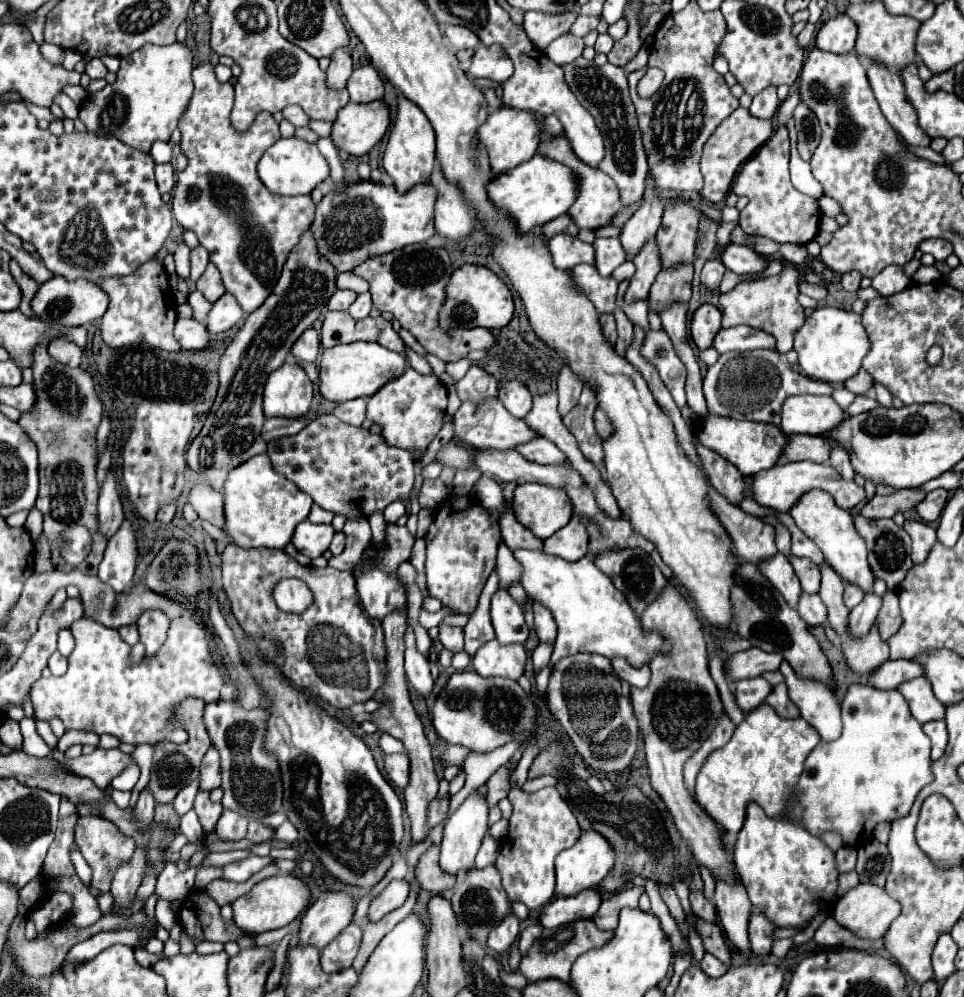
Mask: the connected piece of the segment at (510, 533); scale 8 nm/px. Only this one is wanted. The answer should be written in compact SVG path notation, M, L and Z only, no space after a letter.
M506 504L504 516L500 518L500 528L502 528L502 538L506 542L506 546L514 552L520 548L528 548L528 550L542 550L542 540L536 538L530 530L526 530L524 526L518 524L518 520L514 518L512 506Z

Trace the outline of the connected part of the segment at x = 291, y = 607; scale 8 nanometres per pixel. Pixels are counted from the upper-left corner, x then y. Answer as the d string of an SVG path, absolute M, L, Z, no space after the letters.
M282 580L274 588L276 604L286 612L304 612L310 606L312 594L300 580Z

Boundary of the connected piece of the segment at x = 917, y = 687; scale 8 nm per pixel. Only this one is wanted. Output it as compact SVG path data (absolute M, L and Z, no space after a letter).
M928 678L908 680L898 686L898 692L906 698L912 716L920 724L926 724L932 720L944 720L946 706L942 706L942 702L938 702L938 698L934 698Z

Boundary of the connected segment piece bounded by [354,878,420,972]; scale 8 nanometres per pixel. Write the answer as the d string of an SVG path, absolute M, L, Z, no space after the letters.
M410 878L410 894L408 894L406 902L404 902L398 910L386 914L382 920L378 920L378 922L368 922L368 924L364 926L362 946L360 946L360 952L358 952L356 960L354 960L354 968L356 968L358 972L364 968L368 956L374 952L374 948L378 946L378 942L380 942L400 920L404 920L404 918L412 912L412 908L414 908L414 904L416 904L416 898L418 898L418 892L420 892L418 882L416 882L414 878Z

